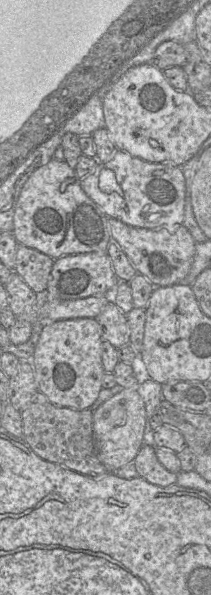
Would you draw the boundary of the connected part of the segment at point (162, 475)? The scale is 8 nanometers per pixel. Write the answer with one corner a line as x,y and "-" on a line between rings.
144,444
140,448
134,464
138,472
138,477
154,485
167,487
176,484
178,474
172,473
162,466
156,456
155,447
153,446

